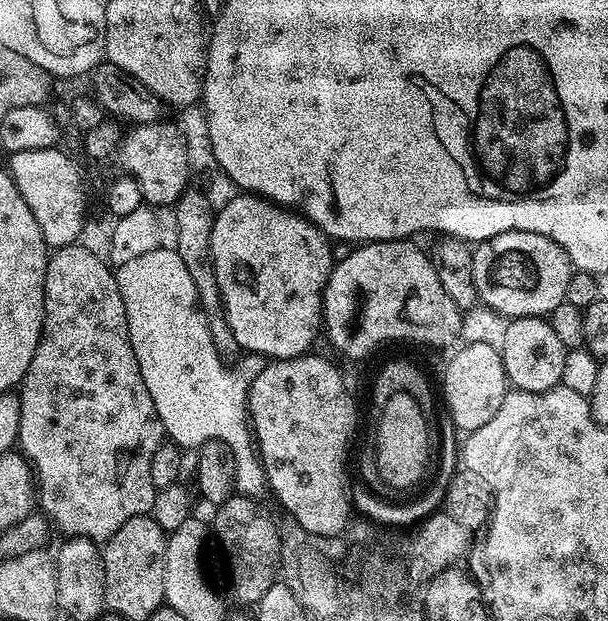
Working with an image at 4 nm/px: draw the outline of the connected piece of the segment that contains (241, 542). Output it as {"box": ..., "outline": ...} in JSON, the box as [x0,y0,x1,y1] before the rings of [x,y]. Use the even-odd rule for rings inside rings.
{"box":[211,493,282,605],"outline":[[[235,493],[227,501],[223,501],[213,515],[213,527],[211,523],[211,531],[217,534],[217,543],[221,546],[221,551],[225,554],[225,559],[229,562],[229,579],[233,582],[233,595],[241,603],[249,603],[256,605],[263,597],[263,593],[267,593],[267,589],[271,589],[271,585],[278,582],[279,568],[281,565],[281,541],[282,532],[277,531],[277,523],[256,503],[253,499],[241,493]]]}

